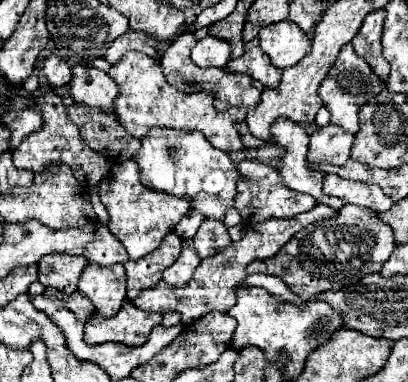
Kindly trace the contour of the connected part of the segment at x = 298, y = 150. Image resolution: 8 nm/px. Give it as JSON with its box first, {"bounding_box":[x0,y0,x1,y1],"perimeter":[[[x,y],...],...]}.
{"bounding_box":[268,119,344,209],"perimeter":[[[276,119],[276,123],[272,123],[272,139],[268,145],[278,145],[284,149],[284,153],[280,155],[280,167],[278,167],[278,173],[280,177],[284,179],[284,185],[294,189],[294,191],[300,191],[300,193],[308,193],[312,195],[318,203],[326,203],[334,209],[340,209],[344,205],[344,201],[336,199],[336,197],[328,197],[322,193],[322,179],[326,176],[325,173],[320,171],[314,171],[310,169],[308,161],[306,161],[306,151],[308,151],[308,133],[298,125],[298,123],[292,123],[290,119]]]}

